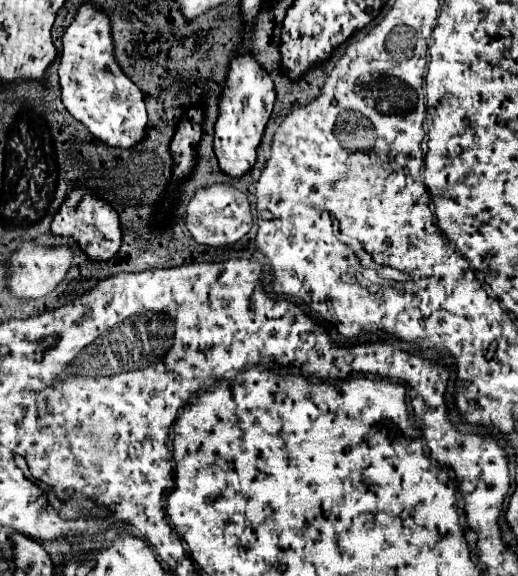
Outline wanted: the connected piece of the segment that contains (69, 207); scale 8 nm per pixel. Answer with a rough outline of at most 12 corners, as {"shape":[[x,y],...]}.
{"shape":[[76,188],[54,216],[54,236],[74,240],[90,262],[122,244],[116,210]]}

